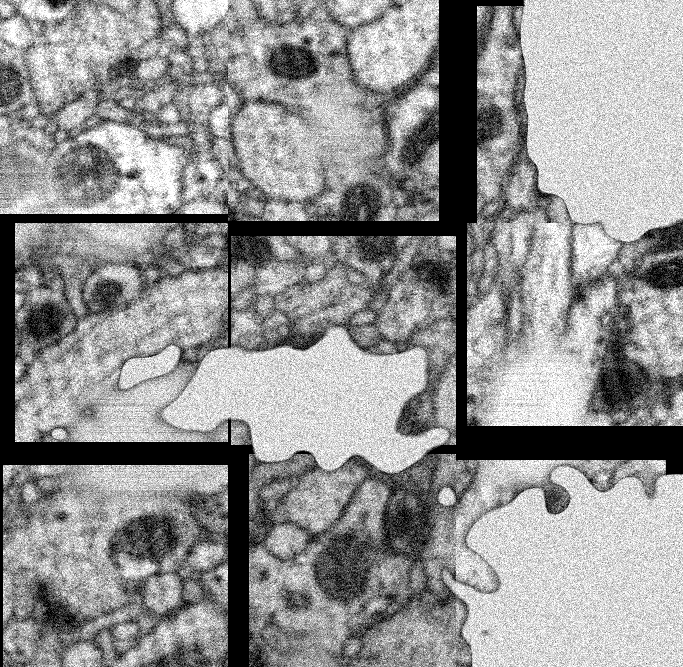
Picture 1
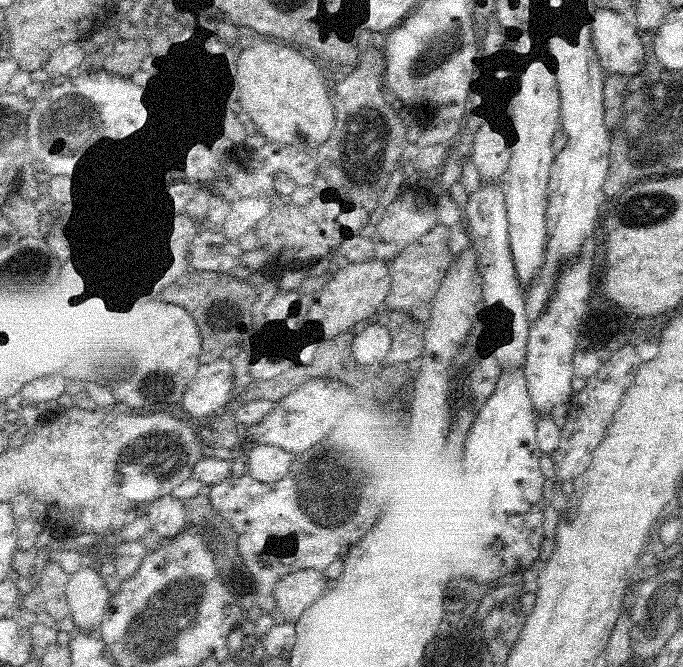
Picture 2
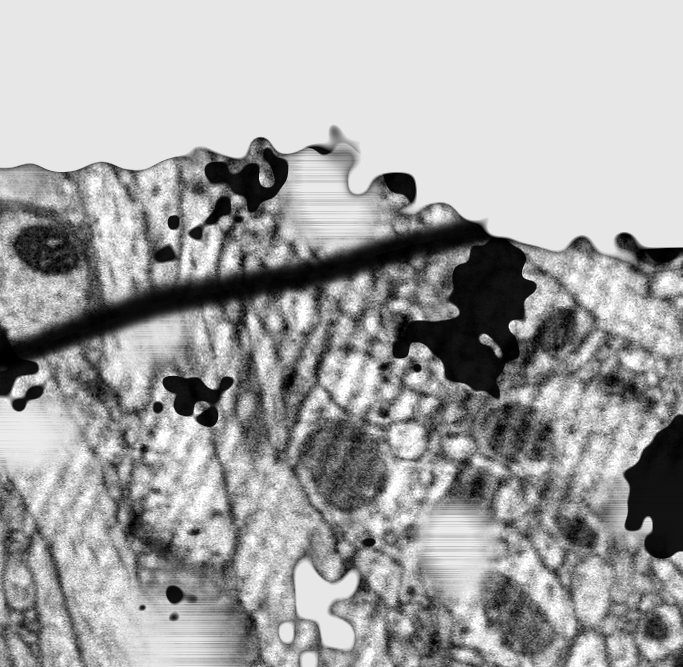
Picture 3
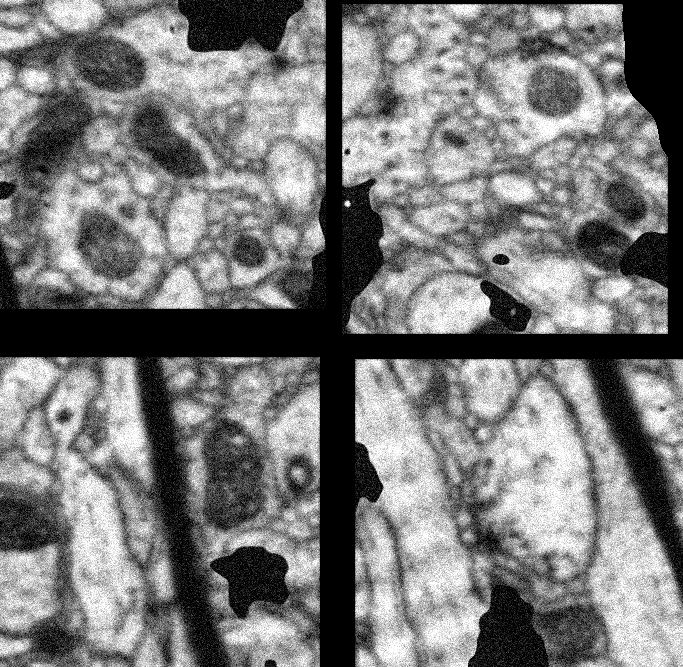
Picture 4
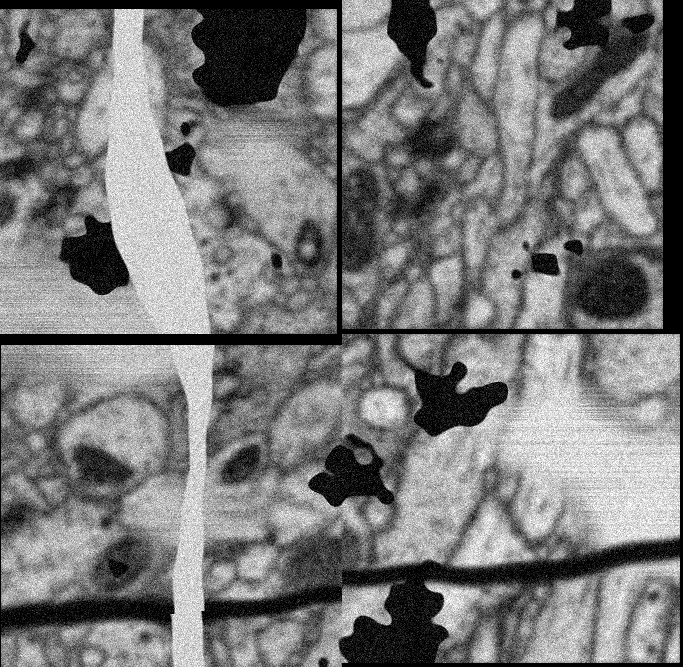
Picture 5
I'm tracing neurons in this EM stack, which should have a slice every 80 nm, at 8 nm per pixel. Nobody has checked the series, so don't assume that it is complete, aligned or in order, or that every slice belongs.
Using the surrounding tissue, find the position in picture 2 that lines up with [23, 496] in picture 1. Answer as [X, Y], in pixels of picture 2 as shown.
[20, 422]

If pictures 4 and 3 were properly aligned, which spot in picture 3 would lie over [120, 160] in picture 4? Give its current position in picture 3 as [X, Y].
[524, 533]

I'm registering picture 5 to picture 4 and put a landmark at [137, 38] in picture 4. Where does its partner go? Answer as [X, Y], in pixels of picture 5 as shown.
[92, 536]

